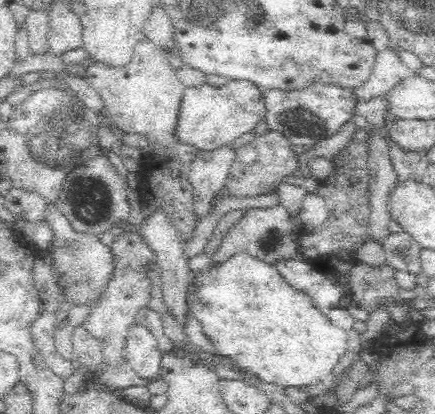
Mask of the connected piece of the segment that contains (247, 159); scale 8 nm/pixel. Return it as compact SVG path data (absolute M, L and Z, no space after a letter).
M274 130L257 135L248 144L236 148L236 156L227 181L221 189L221 197L233 195L246 198L270 193L280 182L282 177L292 175L299 167L298 154L293 151L293 143L283 133Z

